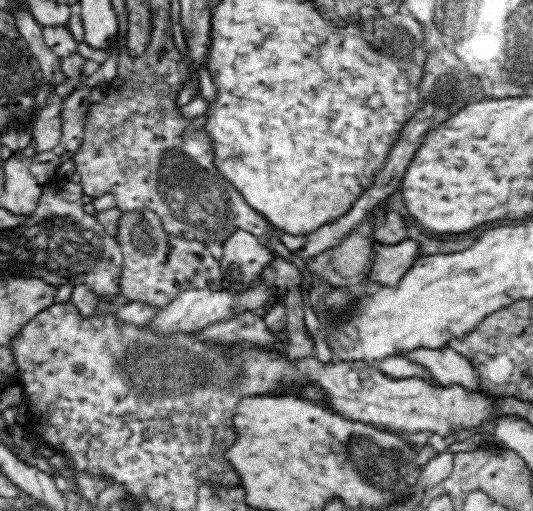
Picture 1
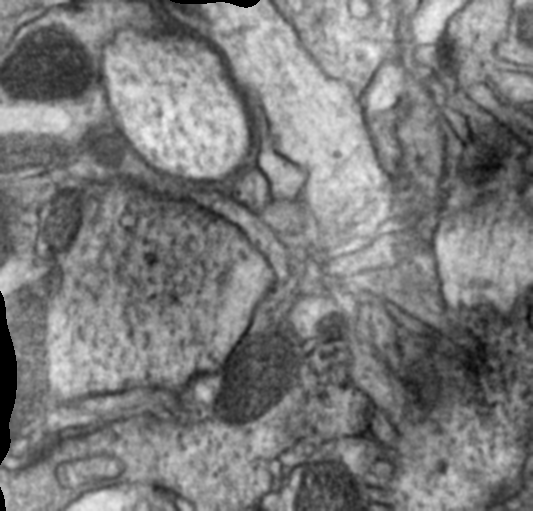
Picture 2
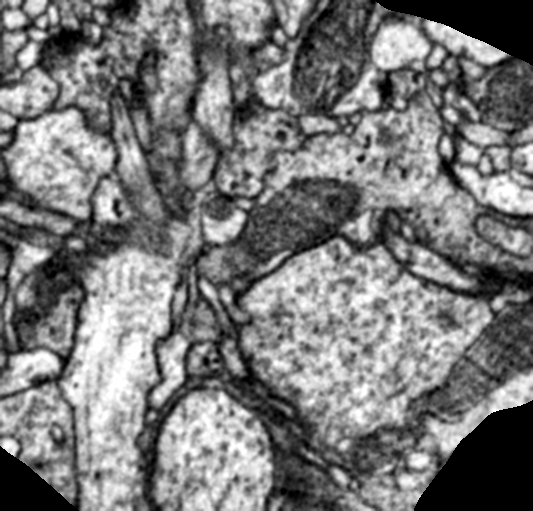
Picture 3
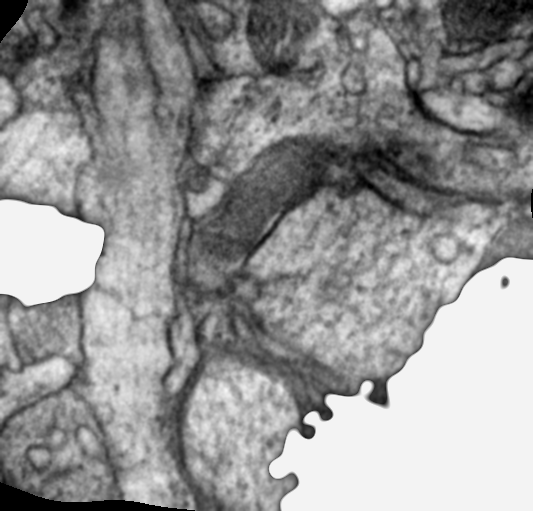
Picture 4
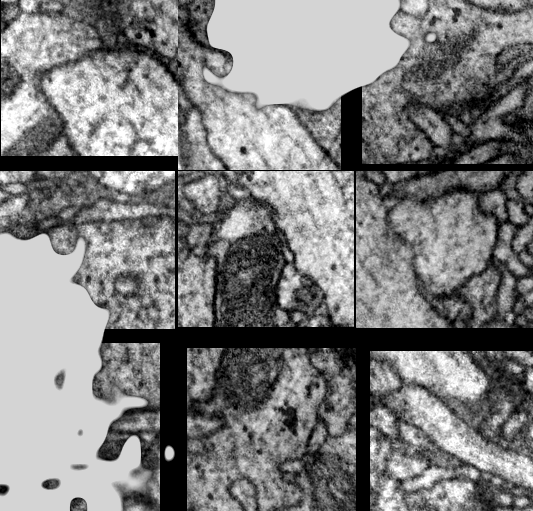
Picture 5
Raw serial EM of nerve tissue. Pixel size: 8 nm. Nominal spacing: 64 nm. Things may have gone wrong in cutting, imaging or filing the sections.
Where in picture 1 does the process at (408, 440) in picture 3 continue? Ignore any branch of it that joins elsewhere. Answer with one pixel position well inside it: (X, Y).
(291, 125)

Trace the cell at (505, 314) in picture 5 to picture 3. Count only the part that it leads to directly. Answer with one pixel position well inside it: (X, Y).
(91, 28)

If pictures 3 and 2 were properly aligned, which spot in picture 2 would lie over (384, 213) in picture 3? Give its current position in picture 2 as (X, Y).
(197, 419)

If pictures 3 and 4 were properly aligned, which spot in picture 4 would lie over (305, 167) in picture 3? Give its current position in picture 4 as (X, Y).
(279, 127)

